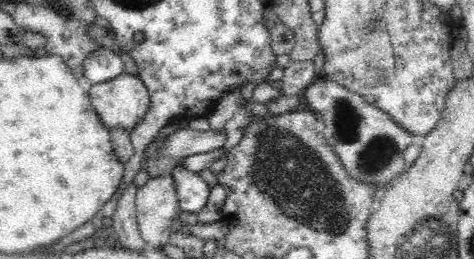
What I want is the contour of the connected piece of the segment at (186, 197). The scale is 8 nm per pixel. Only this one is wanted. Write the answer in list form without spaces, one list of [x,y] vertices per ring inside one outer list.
[[[176,165],[171,171],[175,186],[177,187],[178,205],[180,211],[196,213],[207,202],[210,188],[200,178],[198,172],[188,171],[181,165]]]

